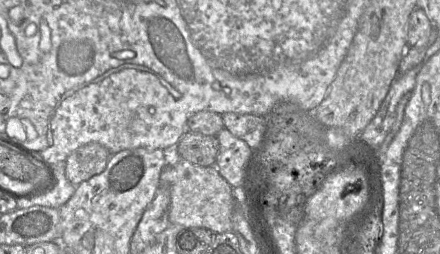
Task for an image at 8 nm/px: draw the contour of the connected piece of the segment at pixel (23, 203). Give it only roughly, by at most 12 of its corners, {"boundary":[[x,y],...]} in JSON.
{"boundary":[[65,161],[50,165],[55,179],[51,191],[16,200],[17,209],[44,206],[58,210],[75,186],[66,178]]}

